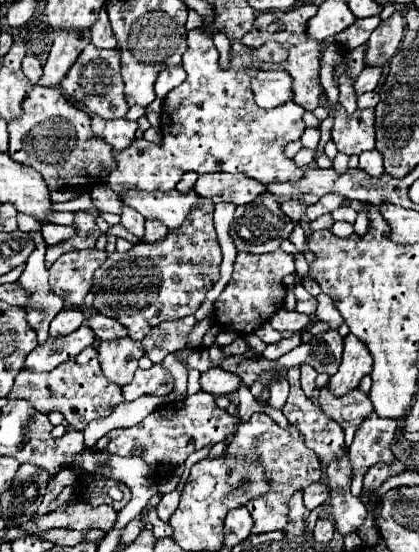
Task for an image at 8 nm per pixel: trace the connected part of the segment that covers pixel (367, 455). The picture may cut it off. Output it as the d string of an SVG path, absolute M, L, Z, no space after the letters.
M371 413L357 429L355 439L349 447L349 461L353 467L353 475L351 475L353 495L361 493L363 475L371 465L379 462L389 464L396 459L391 451L395 429L397 429L397 421L375 417L375 413Z

